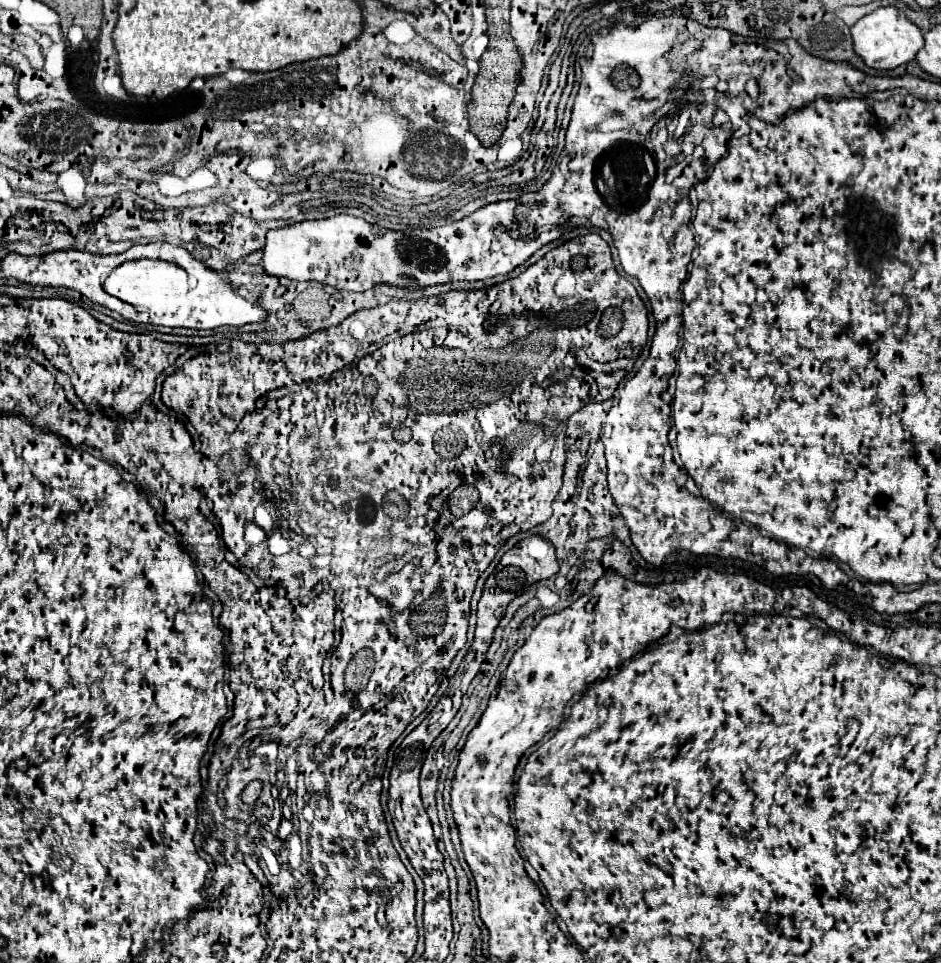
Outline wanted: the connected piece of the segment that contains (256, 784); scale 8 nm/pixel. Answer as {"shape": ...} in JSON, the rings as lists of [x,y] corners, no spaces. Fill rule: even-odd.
{"shape":[[[254,780],[246,786],[242,792],[242,800],[251,807],[255,806],[255,803],[262,791],[262,784],[258,780]]]}

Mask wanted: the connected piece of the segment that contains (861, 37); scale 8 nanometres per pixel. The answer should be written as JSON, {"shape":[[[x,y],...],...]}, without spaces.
{"shape":[[[882,6],[864,18],[860,18],[852,26],[852,40],[854,40],[854,50],[858,56],[864,58],[866,66],[876,68],[876,70],[890,70],[900,64],[906,64],[916,58],[920,46],[924,46],[922,30],[896,6]]]}

